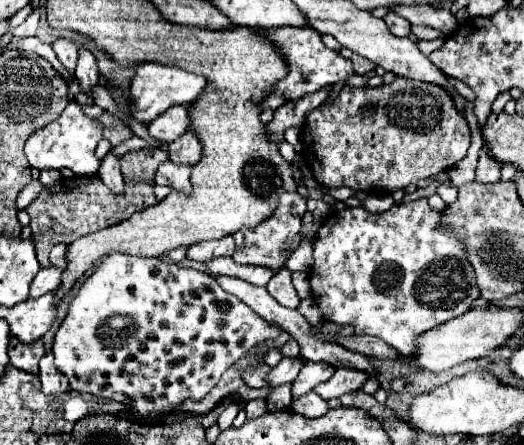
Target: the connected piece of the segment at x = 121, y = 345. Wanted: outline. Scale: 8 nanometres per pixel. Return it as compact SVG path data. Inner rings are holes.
M110 253L82 283L70 303L52 351L58 371L70 379L70 389L114 399L144 417L154 417L172 411L184 399L202 399L236 359L254 345L276 339L278 333L280 329L270 327L204 271L166 263L160 257Z

